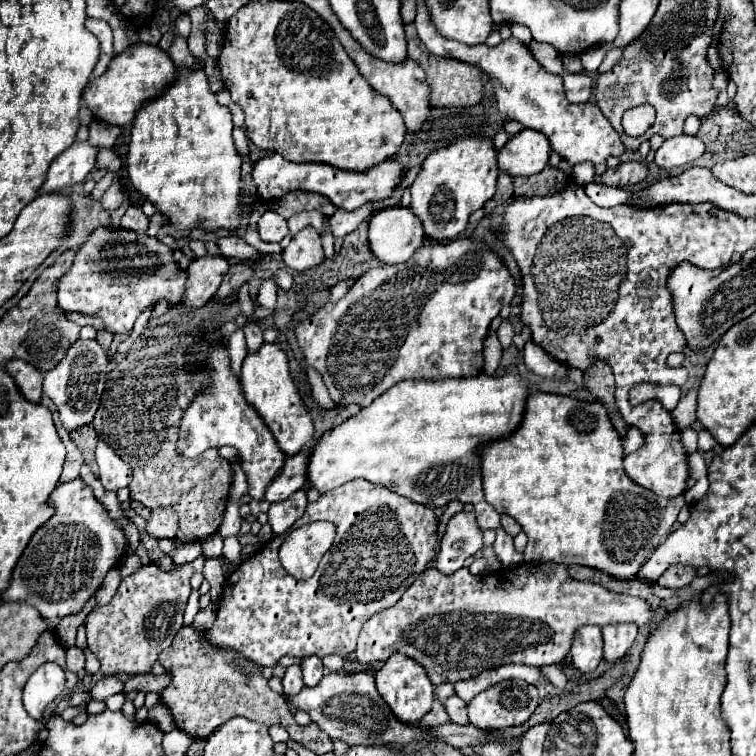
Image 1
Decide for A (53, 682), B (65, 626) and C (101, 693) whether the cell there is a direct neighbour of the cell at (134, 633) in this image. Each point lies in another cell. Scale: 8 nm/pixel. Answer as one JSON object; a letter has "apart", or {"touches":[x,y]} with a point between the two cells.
{"A":"apart","B":{"touches":[88,615]},"C":{"touches":[109,675]}}

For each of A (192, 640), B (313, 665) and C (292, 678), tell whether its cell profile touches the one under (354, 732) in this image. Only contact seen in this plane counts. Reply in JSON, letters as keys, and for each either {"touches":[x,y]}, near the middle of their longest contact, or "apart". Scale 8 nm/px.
{"A":{"touches":[322,730]},"B":{"touches":[318,683]},"C":{"touches":[296,694]}}

